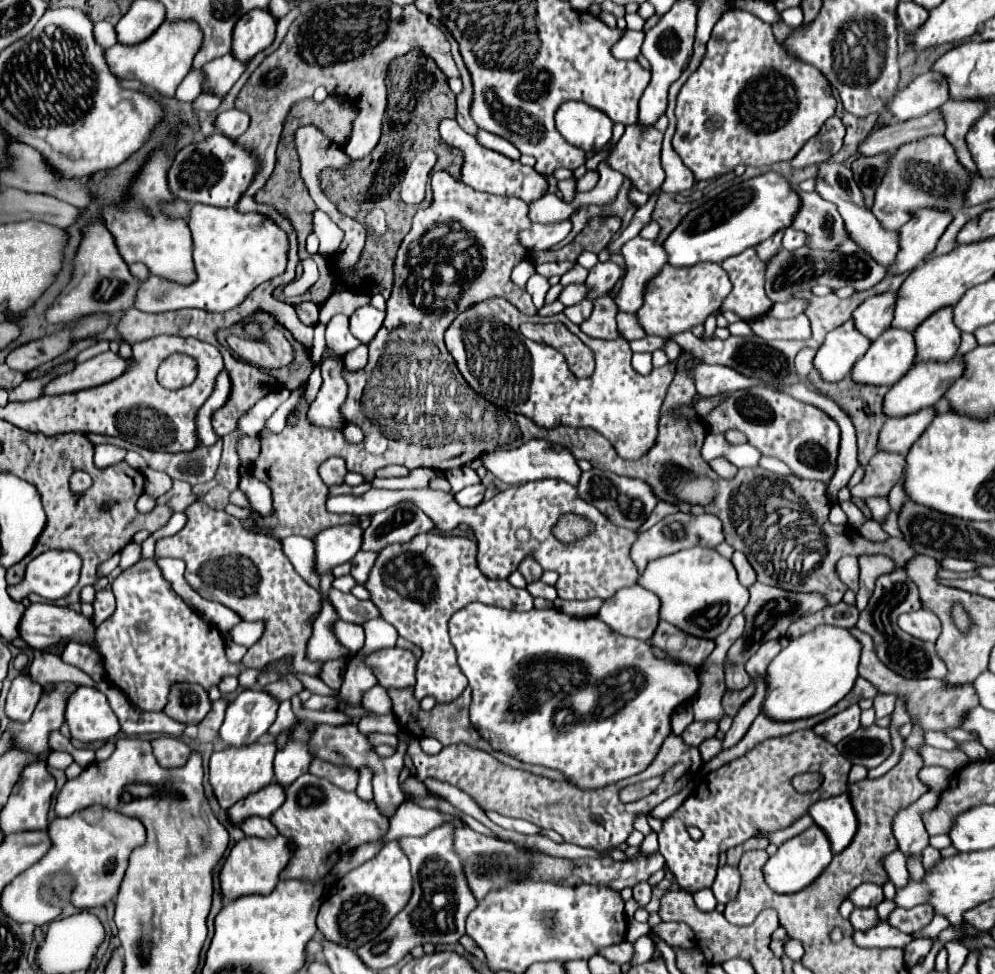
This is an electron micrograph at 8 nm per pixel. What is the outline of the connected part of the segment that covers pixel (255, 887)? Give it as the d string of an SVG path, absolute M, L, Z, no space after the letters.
M276 835L272 839L252 839L252 837L246 837L242 841L238 841L222 869L220 869L220 893L224 899L238 899L242 895L268 895L276 883L278 883L278 875L280 871L286 867L288 859L292 857L292 843L282 837L282 835Z

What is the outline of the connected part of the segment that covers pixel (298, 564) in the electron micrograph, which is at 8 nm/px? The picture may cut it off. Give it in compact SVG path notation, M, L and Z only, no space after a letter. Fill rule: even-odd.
M288 537L286 541L282 541L282 545L284 545L284 553L292 561L292 565L300 571L300 577L306 583L310 581L312 587L318 589L320 577L312 569L312 559L314 559L314 545L312 545L312 541L306 539L306 537Z

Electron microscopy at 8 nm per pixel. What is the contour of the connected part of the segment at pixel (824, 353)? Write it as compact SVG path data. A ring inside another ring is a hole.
M846 321L826 335L814 357L814 367L824 381L838 383L850 373L852 365L868 351L868 347L870 343L864 335L852 327L852 321Z

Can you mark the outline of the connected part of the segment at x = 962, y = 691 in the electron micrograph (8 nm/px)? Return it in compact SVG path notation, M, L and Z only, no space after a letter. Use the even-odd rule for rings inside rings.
M850 629L850 633L862 643L862 655L860 655L860 677L864 677L866 681L870 681L880 693L890 693L896 697L902 697L906 703L906 711L912 719L918 721L918 725L922 729L934 729L934 731L942 731L946 727L952 725L960 725L960 715L964 715L964 711L968 711L968 707L976 707L976 689L972 683L964 683L964 685L952 685L944 679L904 679L900 675L896 675L894 671L890 671L878 657L874 651L874 643L872 637L862 633L860 629Z

